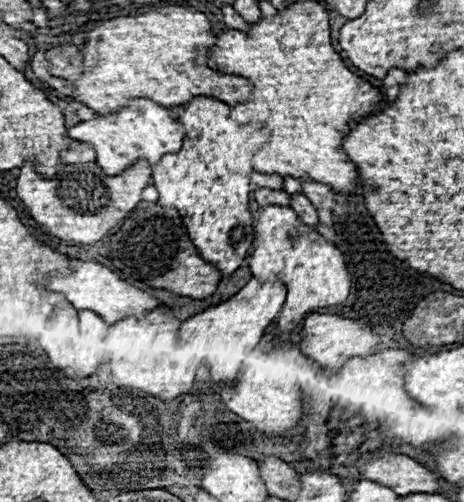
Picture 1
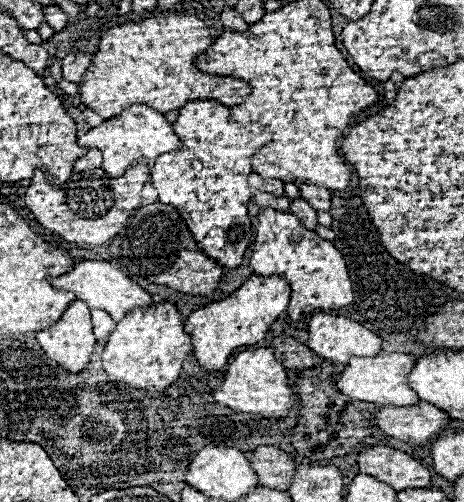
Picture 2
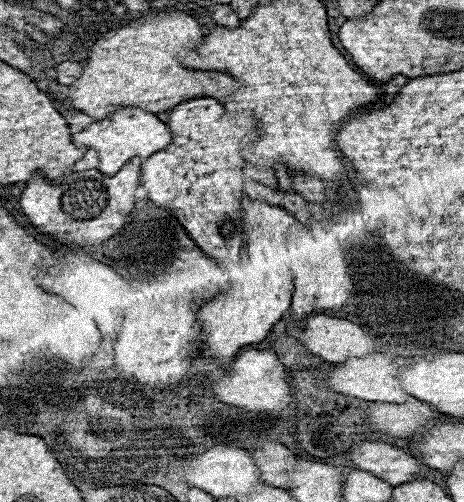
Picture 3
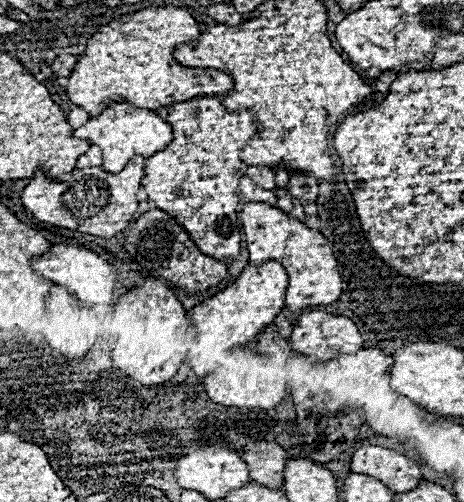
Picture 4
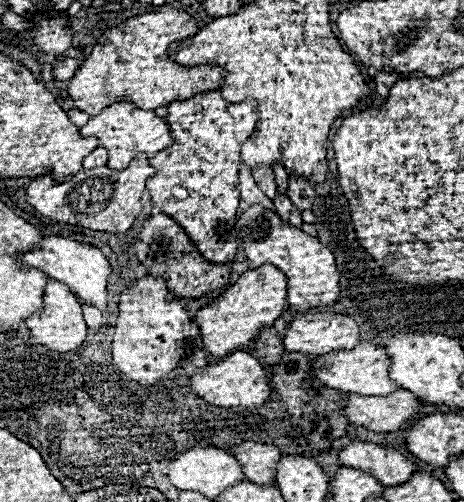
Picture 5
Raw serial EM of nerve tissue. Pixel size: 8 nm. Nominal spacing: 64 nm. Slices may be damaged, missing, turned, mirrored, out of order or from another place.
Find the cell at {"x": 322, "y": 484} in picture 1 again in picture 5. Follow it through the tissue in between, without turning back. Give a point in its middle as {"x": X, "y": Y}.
{"x": 303, "y": 484}

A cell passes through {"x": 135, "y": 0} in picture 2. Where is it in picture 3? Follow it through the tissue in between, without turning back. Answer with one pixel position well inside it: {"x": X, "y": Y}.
{"x": 134, "y": 4}

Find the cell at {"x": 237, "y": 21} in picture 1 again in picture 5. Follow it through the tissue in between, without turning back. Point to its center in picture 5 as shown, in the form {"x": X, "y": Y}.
{"x": 221, "y": 3}

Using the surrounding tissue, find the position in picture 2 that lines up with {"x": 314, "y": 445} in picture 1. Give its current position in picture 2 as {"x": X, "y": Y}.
{"x": 315, "y": 437}

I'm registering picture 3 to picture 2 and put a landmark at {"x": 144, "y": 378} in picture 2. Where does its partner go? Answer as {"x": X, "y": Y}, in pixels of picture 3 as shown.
{"x": 154, "y": 376}

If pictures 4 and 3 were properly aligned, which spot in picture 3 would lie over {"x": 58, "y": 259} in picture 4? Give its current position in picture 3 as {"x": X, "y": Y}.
{"x": 58, "y": 265}

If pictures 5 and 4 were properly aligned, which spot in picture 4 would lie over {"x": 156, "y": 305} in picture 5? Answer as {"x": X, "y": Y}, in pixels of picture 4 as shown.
{"x": 154, "y": 298}

